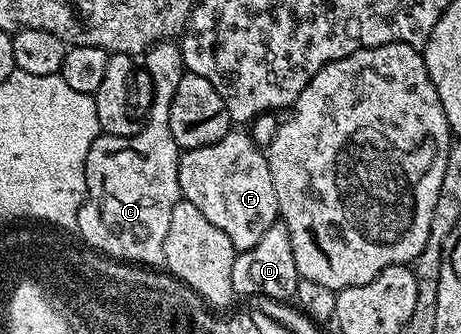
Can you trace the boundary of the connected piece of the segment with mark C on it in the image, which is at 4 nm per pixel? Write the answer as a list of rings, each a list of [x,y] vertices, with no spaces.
[[[175,39],[161,40],[143,53],[142,64],[152,75],[152,109],[148,121],[132,136],[96,137],[90,154],[86,154],[86,186],[88,196],[78,214],[78,235],[91,248],[116,261],[137,266],[164,263],[166,230],[170,230],[170,214],[182,199],[178,186],[180,147],[170,134],[170,102],[174,90],[185,74],[184,59]]]

